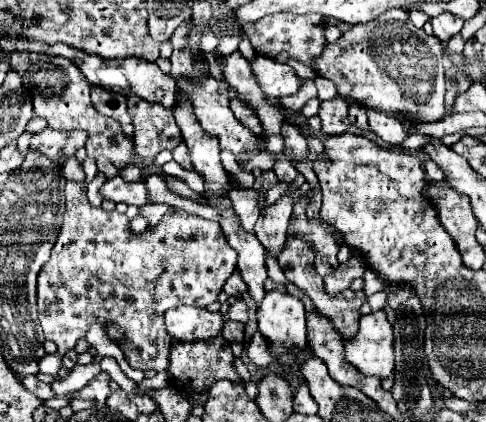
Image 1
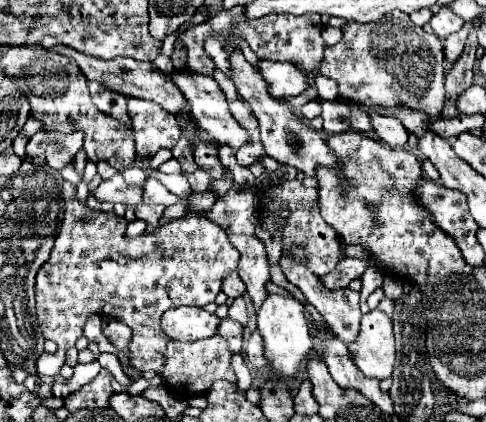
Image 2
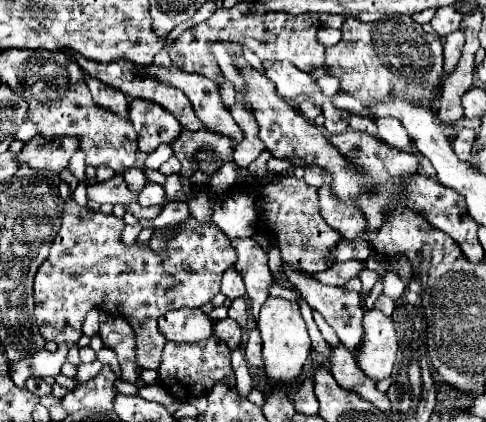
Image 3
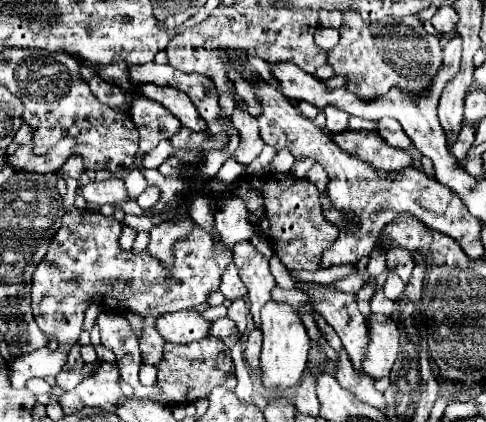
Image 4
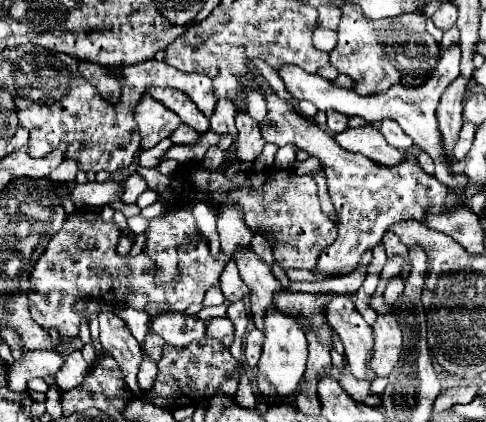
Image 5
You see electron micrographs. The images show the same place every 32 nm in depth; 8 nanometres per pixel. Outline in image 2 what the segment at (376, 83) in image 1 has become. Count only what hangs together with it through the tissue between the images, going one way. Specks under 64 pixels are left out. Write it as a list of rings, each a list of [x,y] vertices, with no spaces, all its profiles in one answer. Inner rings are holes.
[[[400,12],[392,20],[378,20],[376,28],[370,24],[346,24],[344,36],[338,44],[326,46],[324,58],[320,62],[320,74],[338,82],[338,92],[342,98],[356,100],[366,108],[374,106],[406,106],[412,110],[422,110],[428,118],[440,118],[444,108],[444,50],[442,40],[436,34],[426,34],[416,26],[408,14]]]

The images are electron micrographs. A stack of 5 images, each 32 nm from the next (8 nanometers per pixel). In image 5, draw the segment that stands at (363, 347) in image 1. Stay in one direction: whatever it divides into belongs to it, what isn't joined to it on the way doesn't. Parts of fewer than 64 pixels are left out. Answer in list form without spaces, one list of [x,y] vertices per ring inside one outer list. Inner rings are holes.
[[[378,314],[372,330],[374,346],[368,370],[376,376],[388,376],[402,354],[402,330],[392,314]]]

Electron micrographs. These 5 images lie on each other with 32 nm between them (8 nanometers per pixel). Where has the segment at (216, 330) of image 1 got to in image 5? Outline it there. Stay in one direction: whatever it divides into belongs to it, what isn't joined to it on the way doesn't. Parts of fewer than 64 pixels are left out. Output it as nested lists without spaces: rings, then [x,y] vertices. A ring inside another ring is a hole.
[[[166,312],[152,318],[152,330],[170,346],[184,346],[206,336],[206,322],[180,312]]]

